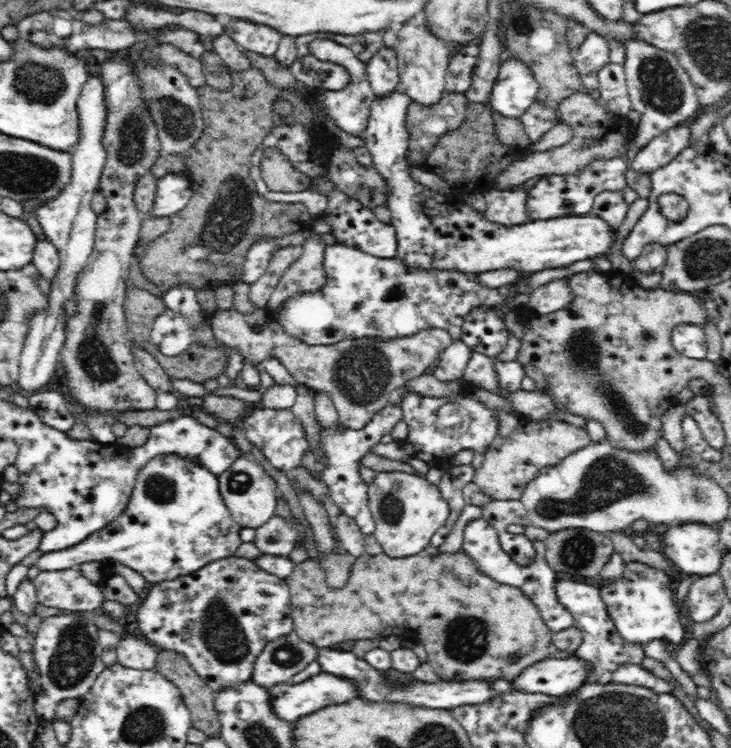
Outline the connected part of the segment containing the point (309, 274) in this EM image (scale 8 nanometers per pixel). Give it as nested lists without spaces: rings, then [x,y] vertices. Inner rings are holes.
[[[320,235],[303,244],[302,255],[290,265],[288,270],[284,270],[267,302],[265,309],[269,315],[274,314],[280,306],[284,305],[290,296],[312,292],[325,284],[323,258],[326,247]]]

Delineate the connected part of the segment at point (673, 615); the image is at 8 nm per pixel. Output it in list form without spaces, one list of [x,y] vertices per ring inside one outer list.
[[[642,562],[625,563],[622,578],[608,583],[604,588],[600,587],[602,600],[606,603],[608,614],[614,620],[620,636],[626,636],[626,640],[632,640],[629,643],[640,645],[648,644],[650,640],[668,640],[668,642],[679,645],[684,644],[684,626],[680,623],[680,612],[676,605],[675,583],[669,578],[666,571],[659,568],[652,568]]]

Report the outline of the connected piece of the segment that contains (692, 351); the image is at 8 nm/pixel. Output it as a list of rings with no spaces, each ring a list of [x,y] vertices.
[[[694,322],[676,325],[672,329],[671,341],[674,348],[688,358],[702,360],[707,355],[704,329]]]

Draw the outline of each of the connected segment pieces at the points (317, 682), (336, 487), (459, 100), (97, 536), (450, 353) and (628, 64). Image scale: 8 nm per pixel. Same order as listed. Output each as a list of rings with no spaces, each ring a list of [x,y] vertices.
[[[322,672],[299,684],[281,682],[274,685],[267,690],[267,702],[277,719],[294,722],[308,712],[316,712],[316,708],[324,708],[324,704],[340,704],[342,701],[352,700],[358,692],[352,692],[348,684],[356,688],[350,681]]]
[[[388,404],[382,412],[378,412],[374,418],[372,418],[371,422],[367,424],[364,428],[359,428],[358,430],[354,430],[348,427],[344,427],[340,424],[339,429],[332,431],[332,429],[326,429],[326,427],[322,427],[321,424],[319,428],[319,435],[321,436],[321,444],[322,444],[322,453],[326,455],[325,463],[321,464],[318,462],[317,466],[320,468],[321,477],[324,482],[326,482],[328,487],[328,495],[334,501],[334,504],[340,508],[341,512],[353,518],[356,521],[356,524],[360,527],[360,532],[362,532],[363,536],[372,534],[375,531],[375,522],[373,516],[371,515],[371,510],[369,509],[368,502],[368,483],[366,483],[360,477],[360,460],[364,458],[367,454],[373,453],[373,449],[379,444],[380,438],[382,436],[386,436],[386,434],[391,434],[392,430],[394,430],[394,424],[398,421],[403,420],[402,409],[398,406],[391,406]]]
[[[444,91],[440,102],[424,106],[417,102],[409,104],[406,116],[406,129],[408,129],[408,161],[412,167],[424,167],[429,160],[427,153],[433,147],[438,139],[447,132],[456,130],[463,122],[466,116],[466,106],[468,106],[468,98],[464,93],[453,93]]]
[[[168,455],[167,457],[160,457],[155,460],[150,460],[147,466],[142,468],[142,472],[138,474],[135,487],[133,488],[131,499],[127,504],[127,507],[123,510],[120,516],[113,520],[110,524],[107,524],[102,530],[90,535],[86,540],[83,540],[80,544],[72,548],[64,550],[58,550],[50,553],[44,553],[37,561],[36,566],[41,571],[63,571],[64,569],[78,568],[82,563],[92,561],[106,561],[107,559],[115,562],[120,570],[136,571],[139,572],[150,584],[162,583],[169,580],[178,579],[181,576],[190,575],[193,572],[199,571],[200,568],[206,567],[207,564],[214,562],[215,560],[230,558],[235,556],[238,546],[240,546],[240,529],[241,526],[232,518],[229,509],[225,505],[223,496],[219,489],[219,480],[217,475],[209,474],[208,470],[199,464],[193,464],[189,460],[178,459],[176,456]]]
[[[461,340],[453,341],[440,353],[430,373],[442,382],[462,380],[471,352]]]
[[[630,38],[625,43],[625,51],[626,60],[623,62],[623,67],[631,98],[631,108],[640,113],[637,132],[628,144],[624,156],[624,159],[630,164],[640,149],[644,148],[653,138],[681,123],[694,121],[703,110],[696,96],[695,84],[691,81],[689,73],[680,64],[678,56],[639,38]]]

